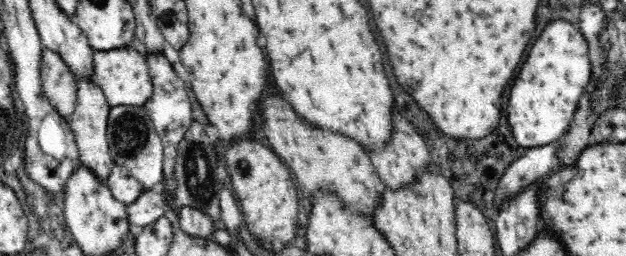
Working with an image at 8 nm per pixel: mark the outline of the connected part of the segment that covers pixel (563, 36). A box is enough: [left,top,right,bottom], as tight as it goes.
[508,21,591,149]

